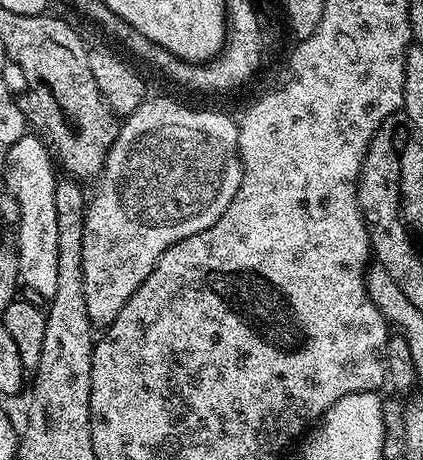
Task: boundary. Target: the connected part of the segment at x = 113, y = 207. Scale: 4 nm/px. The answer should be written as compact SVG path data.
M156 96L153 100L152 97L145 99L144 104L138 106L138 110L130 113L121 123L118 138L110 146L108 156L104 160L104 168L95 181L95 184L97 183L96 193L93 196L91 193L84 213L82 270L86 286L86 310L90 314L93 325L107 326L114 322L114 318L118 318L118 310L122 310L122 306L126 306L126 302L132 297L134 290L138 290L138 286L142 286L142 282L146 282L150 270L156 268L158 258L162 258L162 254L167 248L214 226L214 222L218 222L218 218L222 218L226 206L230 206L230 202L234 202L234 194L238 194L240 184L244 180L244 165L240 163L240 147L238 146L239 133L237 121L231 120L224 112L203 112L200 108L187 108L186 105L179 104L176 100L167 100L164 96Z

